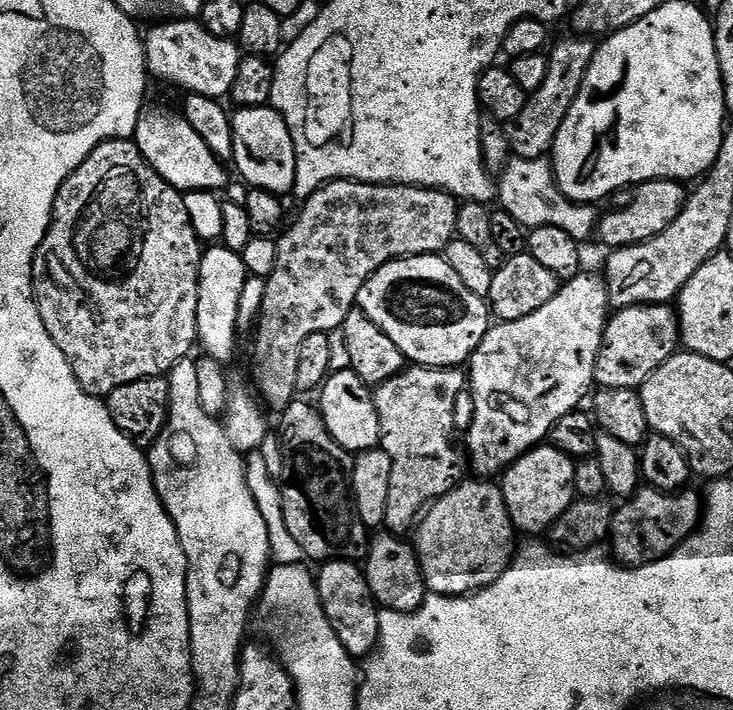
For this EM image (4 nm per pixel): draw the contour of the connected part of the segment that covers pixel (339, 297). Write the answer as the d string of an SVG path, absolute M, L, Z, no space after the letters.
M334 180L331 184L325 184L323 188L319 188L315 194L307 197L301 204L304 205L301 206L296 221L290 226L288 224L279 233L276 240L277 254L274 270L266 278L258 323L254 328L256 349L252 352L252 380L256 383L257 390L260 391L261 398L259 397L259 399L265 405L268 403L276 411L276 414L283 414L293 400L297 399L300 347L306 342L306 338L310 338L310 334L318 334L319 332L332 334L335 333L335 328L336 331L343 329L346 314L350 314L352 309L357 307L356 299L362 286L379 268L386 266L391 260L404 260L407 256L434 256L443 253L444 247L452 240L457 239L456 227L458 226L458 210L460 209L456 197L450 195L449 192L443 192L440 188L416 188L413 184L362 184L359 180Z

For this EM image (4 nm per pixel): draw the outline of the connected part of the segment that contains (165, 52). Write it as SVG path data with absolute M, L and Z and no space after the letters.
M185 18L182 20L166 20L151 25L149 32L143 33L144 61L148 64L148 71L153 77L165 80L176 88L185 88L185 93L194 96L215 96L224 98L231 93L234 86L234 77L238 75L238 62L242 55L242 49L236 40L226 38L214 38L210 30L200 25L199 19Z

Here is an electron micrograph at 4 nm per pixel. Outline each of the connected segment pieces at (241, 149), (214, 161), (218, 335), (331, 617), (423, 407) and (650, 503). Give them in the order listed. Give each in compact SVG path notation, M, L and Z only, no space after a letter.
M271 106L262 108L236 108L231 113L232 137L234 138L234 154L231 163L236 164L240 176L245 180L249 189L260 188L275 194L291 193L296 187L296 151L290 138L290 130L280 113Z
M149 103L138 114L134 143L146 162L170 186L181 192L211 192L227 182L225 165L212 153L210 146L198 138L198 130L184 120L179 111L171 112L160 104Z
M212 246L203 253L200 258L200 289L198 290L198 318L196 319L196 335L203 355L210 359L228 362L228 359L236 352L236 332L240 322L240 295L242 286L248 280L248 271L244 265L244 257L241 253L223 246Z
M326 560L315 573L316 589L322 602L322 610L338 634L338 642L354 658L367 658L380 642L380 613L374 594L364 577L364 569L354 560Z
M408 366L375 389L374 399L380 423L379 447L383 448L386 454L390 454L390 498L386 506L383 527L391 535L407 537L417 527L426 506L450 494L450 490L457 488L465 479L465 453L461 449L460 453L452 441L452 435L456 432L456 399L459 398L463 388L465 391L466 376L459 367Z
M641 486L633 496L612 514L611 555L617 565L625 568L641 568L663 556L669 556L687 536L701 527L705 501L692 486L678 492L663 492L657 488Z

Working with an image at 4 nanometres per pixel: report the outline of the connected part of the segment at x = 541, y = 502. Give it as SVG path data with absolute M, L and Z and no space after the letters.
M537 446L531 448L524 456L519 456L509 468L502 474L502 487L504 489L504 501L506 510L512 519L513 529L520 532L544 532L547 533L553 524L566 514L566 510L577 499L576 491L572 483L574 482L574 470L576 460L567 456L562 450L551 446Z

